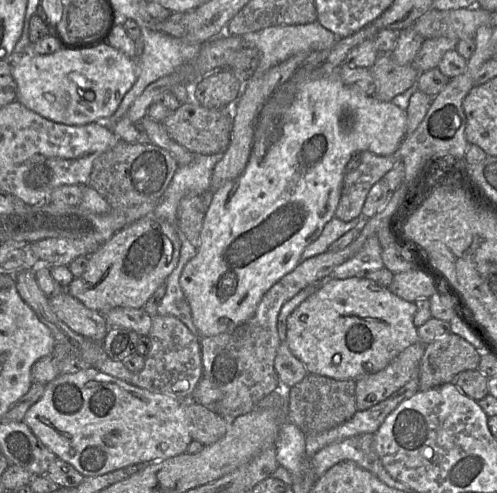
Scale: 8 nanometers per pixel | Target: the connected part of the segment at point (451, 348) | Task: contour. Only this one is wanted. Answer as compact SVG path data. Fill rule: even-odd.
M456 334L435 339L426 345L418 367L419 391L454 382L461 372L478 369L481 354Z

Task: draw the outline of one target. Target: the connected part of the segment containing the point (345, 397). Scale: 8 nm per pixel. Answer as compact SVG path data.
M308 373L301 382L290 388L288 421L305 435L333 429L348 421L356 411L356 380L336 380Z

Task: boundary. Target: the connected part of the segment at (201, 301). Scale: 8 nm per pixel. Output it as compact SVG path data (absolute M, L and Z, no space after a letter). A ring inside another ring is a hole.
M338 69L333 73L317 75L317 77L308 77L299 84L293 101L282 115L273 132L270 134L254 134L251 154L242 174L236 179L227 181L221 188L212 193L210 205L204 215L197 253L184 266L180 276L181 289L190 306L194 325L201 337L215 336L231 331L249 320L254 315L263 295L283 276L296 268L301 261L304 249L318 238L325 224L335 217L346 173L346 164L353 154L367 150L380 156L393 155L398 151L400 143L406 135L406 109L399 107L392 101L382 101L375 95L367 95L346 85L339 77Z

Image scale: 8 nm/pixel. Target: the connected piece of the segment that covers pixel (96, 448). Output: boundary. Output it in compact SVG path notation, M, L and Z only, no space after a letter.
M87 367L82 370L80 370L77 373L72 374L60 374L58 377L50 381L48 384L45 385L45 391L42 395L42 397L32 406L29 408L29 410L26 412L25 417L23 419L23 422L31 429L31 431L37 436L37 438L49 449L51 450L57 458L60 458L61 460L69 463L71 466L73 466L78 472L80 472L84 477L97 477L101 476L110 472L113 472L118 469L126 468L130 465L135 465L138 463L154 463L159 460L165 460L168 458L171 458L173 456L177 456L179 454L185 453L187 450L188 445L193 441L190 433L190 418L188 417L188 409L187 409L187 403L190 400L182 400L179 398L175 398L166 394L160 394L160 393L154 393L147 389L132 385L130 383L125 382L124 380L121 380L119 378L116 378L114 376L102 373L95 367Z

